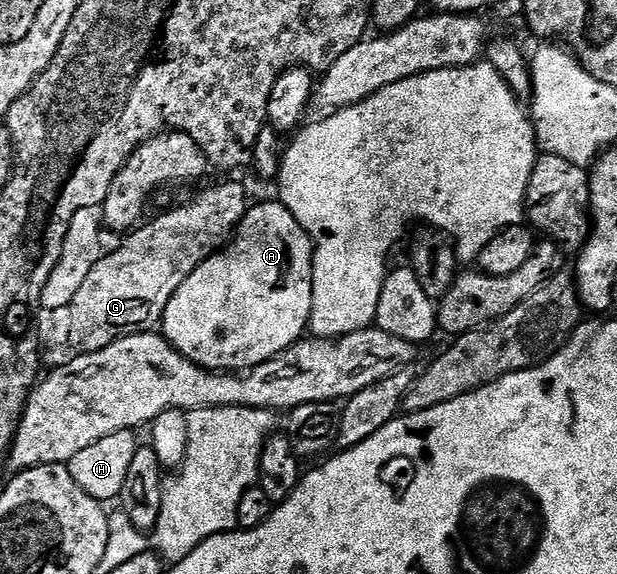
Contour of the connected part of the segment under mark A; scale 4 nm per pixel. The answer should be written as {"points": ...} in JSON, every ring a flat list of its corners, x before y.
{"points":[[276,199,273,200,267,201,266,204,254,203,245,211,241,224,233,233,233,239,220,252,216,252,214,256,202,262,193,271,191,278,187,278,187,282,183,282,183,286,179,286,179,290,175,290,175,294,171,294,171,302,167,302,167,310,159,325,160,331,178,354,187,357,191,362,195,362,200,368,208,368,210,372,241,374,271,358,275,358,280,352,287,350,306,335,311,306,313,305,313,240,303,230,303,226,299,226,295,214,291,214,291,210,287,210,285,204]]}

